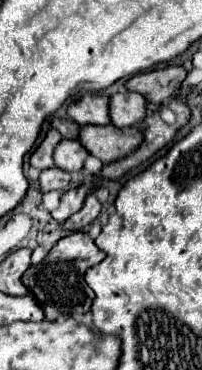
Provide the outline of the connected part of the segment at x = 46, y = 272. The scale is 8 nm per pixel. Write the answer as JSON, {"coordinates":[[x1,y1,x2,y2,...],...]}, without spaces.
{"coordinates":[[73,231,71,235,59,239,49,255,39,263,31,265,23,275,23,285,33,293,37,303,41,303,47,321,57,321,61,315,81,317,89,311,93,301,93,291,85,283,85,271,105,259,105,253,95,245,95,241,85,231]]}

